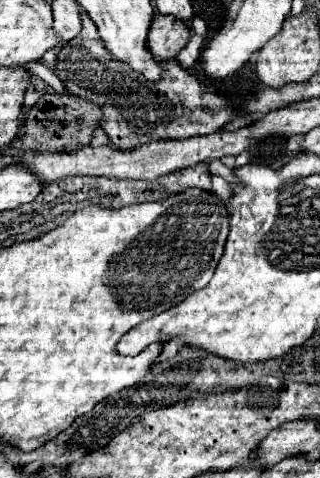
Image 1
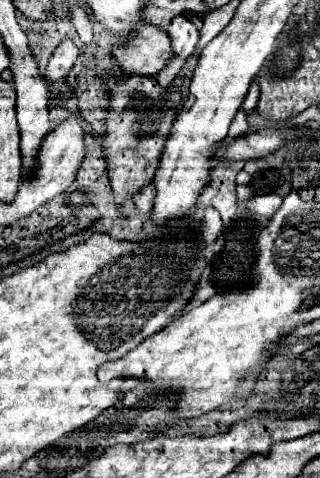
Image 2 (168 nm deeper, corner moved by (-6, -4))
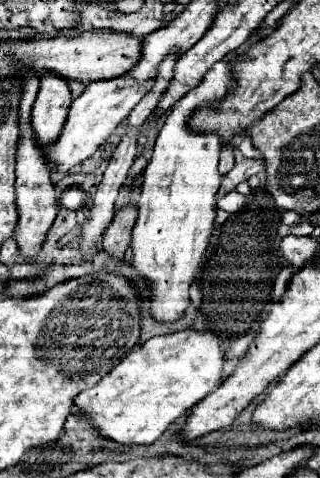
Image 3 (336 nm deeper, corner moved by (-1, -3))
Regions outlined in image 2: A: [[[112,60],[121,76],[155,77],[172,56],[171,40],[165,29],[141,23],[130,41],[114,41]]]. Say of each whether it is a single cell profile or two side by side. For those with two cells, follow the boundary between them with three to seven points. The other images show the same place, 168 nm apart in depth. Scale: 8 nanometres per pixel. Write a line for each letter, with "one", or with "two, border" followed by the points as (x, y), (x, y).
A: one

